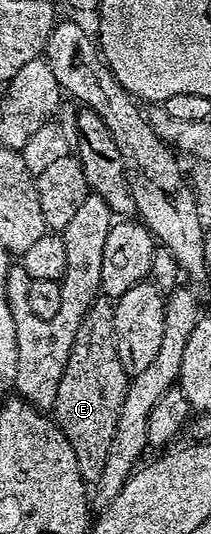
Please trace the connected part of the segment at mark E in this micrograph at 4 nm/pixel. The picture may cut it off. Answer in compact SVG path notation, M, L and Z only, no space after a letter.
M99 298L89 306L81 326L77 326L77 338L73 338L73 350L65 362L65 374L61 374L61 386L57 386L57 398L53 419L69 438L73 454L77 454L77 470L85 482L98 482L105 470L105 458L109 458L109 446L117 430L117 418L121 406L125 406L125 394L129 377L117 358L117 342L113 334L115 305L110 299Z

